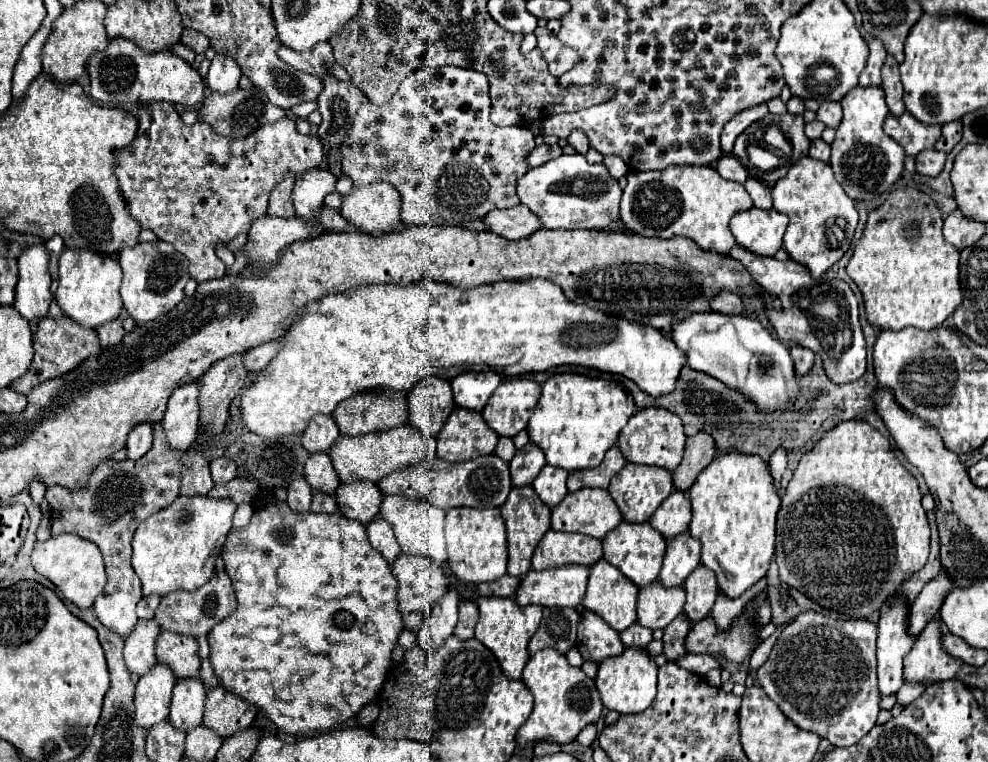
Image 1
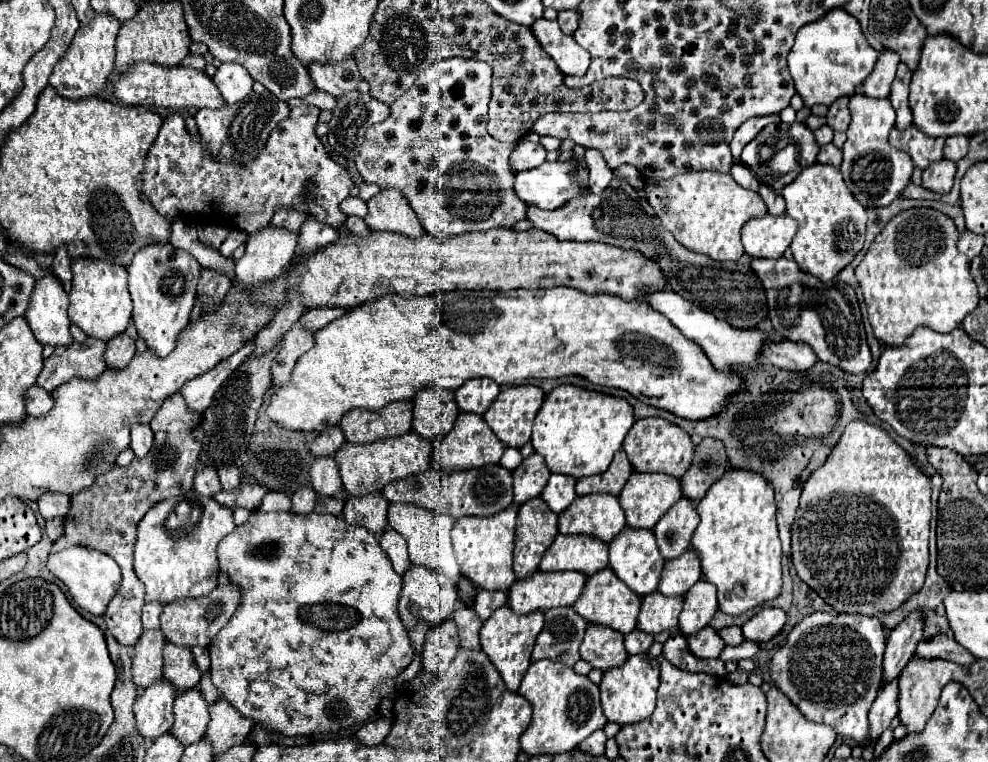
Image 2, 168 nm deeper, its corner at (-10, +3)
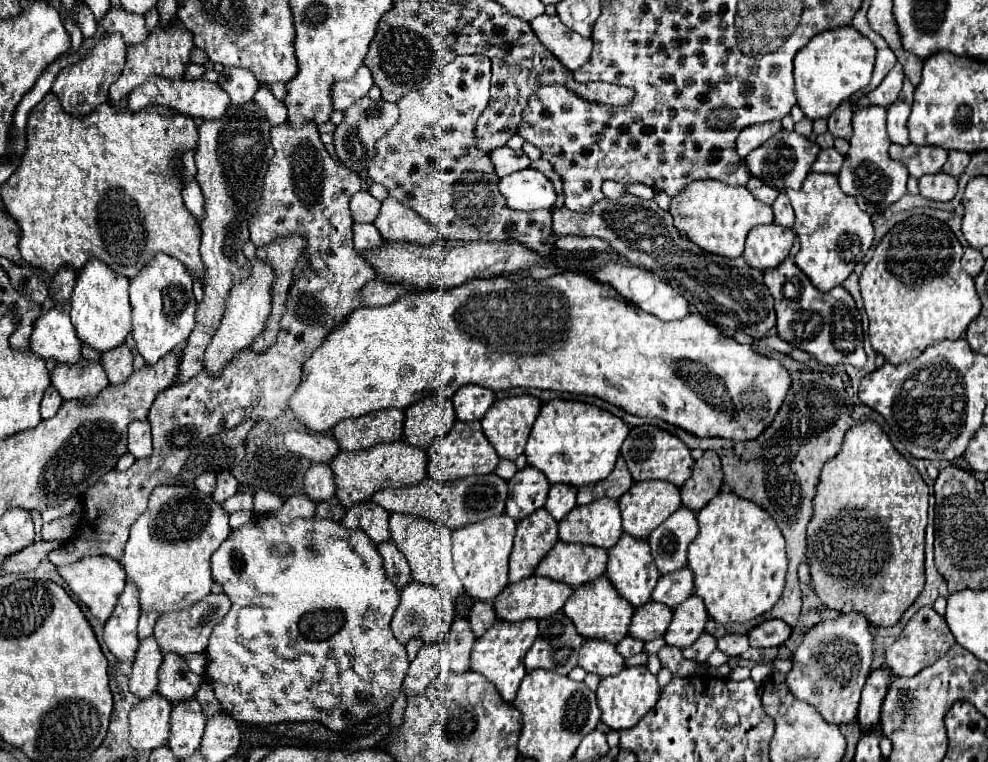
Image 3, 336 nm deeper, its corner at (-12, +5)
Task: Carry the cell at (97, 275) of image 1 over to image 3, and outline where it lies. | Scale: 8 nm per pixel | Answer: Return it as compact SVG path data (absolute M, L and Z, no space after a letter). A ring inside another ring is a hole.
M92 258L78 274L76 288L70 298L72 306L72 324L76 328L76 336L96 352L112 350L124 344L130 334L130 302L128 302L128 280L108 268L104 262Z

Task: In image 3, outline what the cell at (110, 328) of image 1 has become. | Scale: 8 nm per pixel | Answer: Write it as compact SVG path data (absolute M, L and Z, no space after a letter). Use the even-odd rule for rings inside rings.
M122 344L114 350L104 352L102 354L102 366L108 374L110 384L114 384L114 386L122 384L134 372L134 368L132 368L132 350L126 344Z

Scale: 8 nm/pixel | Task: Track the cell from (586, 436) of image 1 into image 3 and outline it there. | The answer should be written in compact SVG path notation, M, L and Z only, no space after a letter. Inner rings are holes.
M556 398L542 404L524 448L524 456L528 466L540 470L550 484L568 484L576 488L592 486L612 472L628 432L628 424L606 410L584 402Z

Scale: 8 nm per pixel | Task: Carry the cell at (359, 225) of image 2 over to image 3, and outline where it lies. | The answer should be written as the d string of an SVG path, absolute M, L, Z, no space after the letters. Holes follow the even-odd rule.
M354 224L354 248L358 252L370 252L374 248L380 248L384 244L384 238L378 234L374 224Z

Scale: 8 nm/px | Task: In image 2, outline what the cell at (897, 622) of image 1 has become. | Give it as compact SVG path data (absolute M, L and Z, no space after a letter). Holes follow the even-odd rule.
M898 678L880 690L880 696L876 696L870 708L870 738L866 744L880 738L880 734L890 726L896 712L898 712Z

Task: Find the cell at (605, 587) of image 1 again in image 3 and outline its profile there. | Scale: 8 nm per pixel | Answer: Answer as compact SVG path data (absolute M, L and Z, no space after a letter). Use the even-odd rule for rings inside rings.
M600 576L588 584L582 584L574 588L572 596L564 604L564 614L574 622L578 634L582 638L592 638L592 640L604 640L604 642L620 642L628 634L628 626L634 614L634 608L626 604L624 598L618 596L614 586L606 576Z

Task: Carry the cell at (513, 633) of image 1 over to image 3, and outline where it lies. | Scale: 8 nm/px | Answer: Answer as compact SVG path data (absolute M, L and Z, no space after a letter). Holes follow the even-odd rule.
M496 620L492 624L492 628L480 640L476 640L472 654L470 654L470 670L480 672L490 682L494 682L502 700L512 702L516 692L518 692L522 678L526 676L524 656L526 656L528 648L534 644L536 634L538 634L538 622L536 620L524 620L524 622L516 622L516 624Z

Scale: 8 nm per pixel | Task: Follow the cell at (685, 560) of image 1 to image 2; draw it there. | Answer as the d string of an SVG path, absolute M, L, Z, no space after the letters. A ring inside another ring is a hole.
M688 548L684 556L676 560L668 560L662 570L658 590L664 596L682 596L700 580L700 562L696 560L696 552Z

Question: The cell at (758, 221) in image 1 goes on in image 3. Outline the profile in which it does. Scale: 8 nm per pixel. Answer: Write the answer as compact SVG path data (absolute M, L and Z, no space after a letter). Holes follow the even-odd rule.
M778 224L770 226L756 226L750 230L746 238L744 258L756 270L770 270L780 266L792 248L794 230L782 228Z

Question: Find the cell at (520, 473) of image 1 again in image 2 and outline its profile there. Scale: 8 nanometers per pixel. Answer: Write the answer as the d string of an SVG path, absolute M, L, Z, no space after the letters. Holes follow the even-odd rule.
M532 454L522 460L522 464L512 472L514 474L514 504L522 504L534 496L540 496L542 488L546 486L550 472L540 456Z

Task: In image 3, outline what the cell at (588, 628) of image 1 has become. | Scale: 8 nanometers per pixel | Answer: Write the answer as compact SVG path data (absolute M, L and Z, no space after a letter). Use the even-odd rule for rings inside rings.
M586 640L578 656L578 666L582 666L588 674L608 678L624 668L624 658L616 652L616 646L610 642Z

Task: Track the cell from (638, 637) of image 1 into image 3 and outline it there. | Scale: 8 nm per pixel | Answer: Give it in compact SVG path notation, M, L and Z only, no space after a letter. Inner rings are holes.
M630 636L622 638L622 640L616 644L616 650L618 650L624 658L630 658L630 656L634 656L634 654L640 654L642 648L644 648L644 642L640 642L640 640L636 640L636 638L630 638Z

